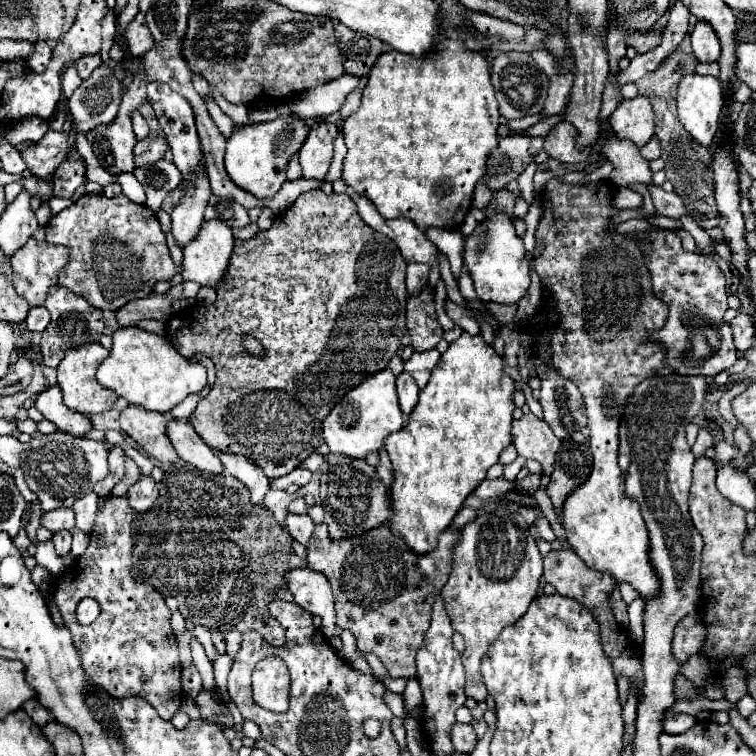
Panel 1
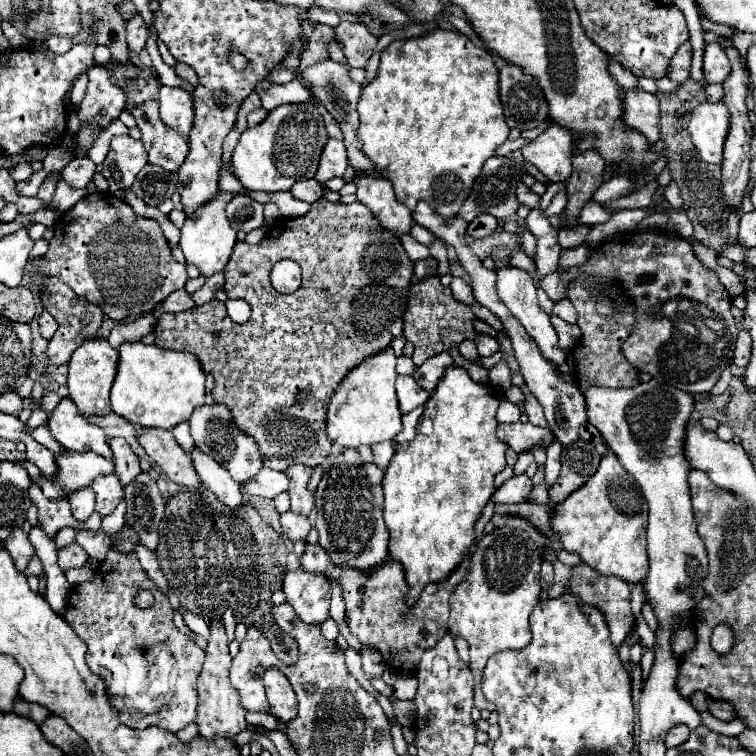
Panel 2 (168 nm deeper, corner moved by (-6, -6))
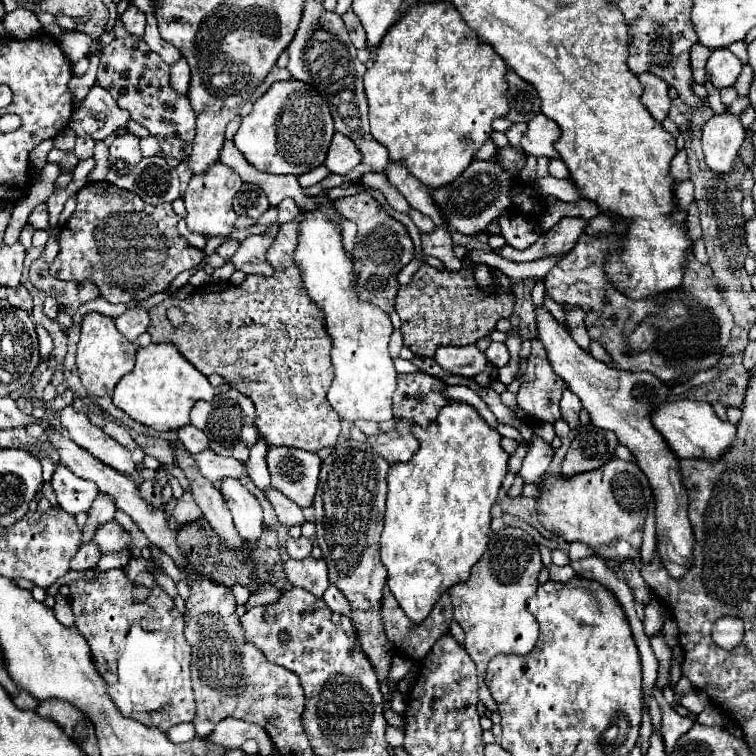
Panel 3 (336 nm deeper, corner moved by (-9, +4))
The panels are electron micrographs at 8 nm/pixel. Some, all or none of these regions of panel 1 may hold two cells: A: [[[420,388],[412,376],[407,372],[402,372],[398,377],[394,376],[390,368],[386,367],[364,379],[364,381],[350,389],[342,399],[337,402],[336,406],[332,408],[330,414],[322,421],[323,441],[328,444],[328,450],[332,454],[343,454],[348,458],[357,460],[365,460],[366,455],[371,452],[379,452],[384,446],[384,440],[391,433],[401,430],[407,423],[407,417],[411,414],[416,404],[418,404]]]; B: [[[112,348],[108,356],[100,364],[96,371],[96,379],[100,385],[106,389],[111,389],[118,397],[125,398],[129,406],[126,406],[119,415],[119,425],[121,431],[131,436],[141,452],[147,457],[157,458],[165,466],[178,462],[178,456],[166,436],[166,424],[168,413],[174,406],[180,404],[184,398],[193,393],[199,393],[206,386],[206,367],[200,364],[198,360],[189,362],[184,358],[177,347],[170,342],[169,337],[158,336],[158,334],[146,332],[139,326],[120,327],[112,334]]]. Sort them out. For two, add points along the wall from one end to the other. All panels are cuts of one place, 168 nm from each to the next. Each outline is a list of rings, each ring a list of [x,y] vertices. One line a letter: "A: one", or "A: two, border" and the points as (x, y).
A: two, border (396, 376), (394, 385), (398, 405), (407, 416)
B: two, border (129, 405), (139, 404), (145, 409), (165, 412), (167, 414)

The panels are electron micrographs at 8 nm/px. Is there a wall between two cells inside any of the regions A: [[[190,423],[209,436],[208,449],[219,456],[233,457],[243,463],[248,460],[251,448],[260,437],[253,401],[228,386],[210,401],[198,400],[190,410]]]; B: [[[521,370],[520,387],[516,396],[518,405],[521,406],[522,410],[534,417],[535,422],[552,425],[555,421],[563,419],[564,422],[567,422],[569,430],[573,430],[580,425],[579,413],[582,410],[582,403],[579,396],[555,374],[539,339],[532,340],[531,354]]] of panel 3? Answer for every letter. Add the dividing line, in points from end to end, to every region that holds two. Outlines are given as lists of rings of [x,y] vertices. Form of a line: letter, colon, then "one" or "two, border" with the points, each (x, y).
A: one
B: two, border (566, 387), (561, 391), (559, 399), (559, 413), (562, 418)

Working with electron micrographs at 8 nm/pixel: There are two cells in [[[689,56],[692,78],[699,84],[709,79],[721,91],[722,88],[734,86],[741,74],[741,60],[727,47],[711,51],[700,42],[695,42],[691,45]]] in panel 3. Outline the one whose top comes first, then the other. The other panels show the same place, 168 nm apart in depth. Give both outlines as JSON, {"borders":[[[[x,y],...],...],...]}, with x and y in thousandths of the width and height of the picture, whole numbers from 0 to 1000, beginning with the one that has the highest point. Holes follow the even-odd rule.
{"borders":[[[[919,56],[914,60],[911,74],[913,74],[913,90],[915,93],[915,103],[918,108],[931,111],[935,104],[933,87],[935,78],[939,77],[939,63],[930,61],[926,56]]],[[[962,62],[943,65],[933,87],[935,104],[952,120],[955,116],[971,114],[980,93],[980,79]]]]}

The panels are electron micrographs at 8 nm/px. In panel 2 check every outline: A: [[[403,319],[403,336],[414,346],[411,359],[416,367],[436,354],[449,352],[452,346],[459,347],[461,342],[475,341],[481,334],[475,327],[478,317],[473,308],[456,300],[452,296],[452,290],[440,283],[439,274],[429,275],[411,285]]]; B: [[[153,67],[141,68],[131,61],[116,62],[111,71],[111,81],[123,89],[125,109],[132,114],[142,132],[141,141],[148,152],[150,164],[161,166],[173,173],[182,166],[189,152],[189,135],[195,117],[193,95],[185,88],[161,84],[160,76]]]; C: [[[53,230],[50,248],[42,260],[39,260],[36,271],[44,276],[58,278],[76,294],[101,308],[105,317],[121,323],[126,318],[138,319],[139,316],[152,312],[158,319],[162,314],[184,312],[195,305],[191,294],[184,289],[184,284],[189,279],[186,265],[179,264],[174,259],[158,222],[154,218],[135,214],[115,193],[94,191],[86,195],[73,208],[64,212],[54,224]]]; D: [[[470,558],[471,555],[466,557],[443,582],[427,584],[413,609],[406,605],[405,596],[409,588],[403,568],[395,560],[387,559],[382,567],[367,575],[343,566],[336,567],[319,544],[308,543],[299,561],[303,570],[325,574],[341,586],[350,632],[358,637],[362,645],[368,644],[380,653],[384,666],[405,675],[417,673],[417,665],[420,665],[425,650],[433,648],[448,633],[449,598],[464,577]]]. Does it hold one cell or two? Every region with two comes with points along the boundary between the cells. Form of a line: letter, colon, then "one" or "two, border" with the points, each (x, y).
A: one
B: two, border (163, 85), (159, 88), (157, 97), (159, 118), (177, 133), (187, 138)
C: two, border (183, 289), (180, 288), (172, 291), (152, 312)
D: one

